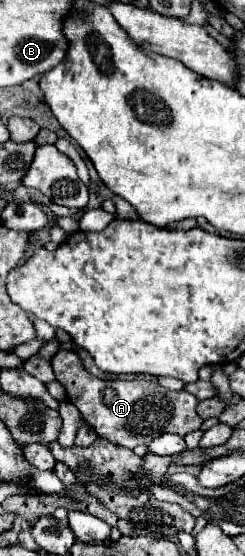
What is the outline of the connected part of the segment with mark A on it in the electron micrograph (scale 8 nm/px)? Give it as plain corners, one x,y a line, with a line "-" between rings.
57,351
51,359
55,379
65,387
67,399
79,409
81,417
95,429
95,433
117,447
135,449
137,445
149,445
163,433
175,433
185,437
197,431
203,419
197,415
197,397
187,391
165,391
159,383
147,379
135,381
103,381
83,369
81,359
73,351

